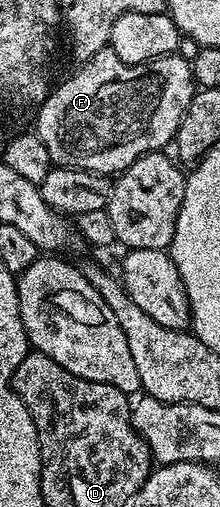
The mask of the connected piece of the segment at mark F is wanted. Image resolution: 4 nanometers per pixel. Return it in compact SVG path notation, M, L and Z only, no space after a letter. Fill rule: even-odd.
M112 50L96 53L81 64L75 75L55 86L37 108L36 130L44 149L48 149L51 164L56 167L75 167L96 175L117 176L149 151L162 151L174 142L180 121L196 93L194 68L191 60L177 53L161 55L147 63L125 63Z

